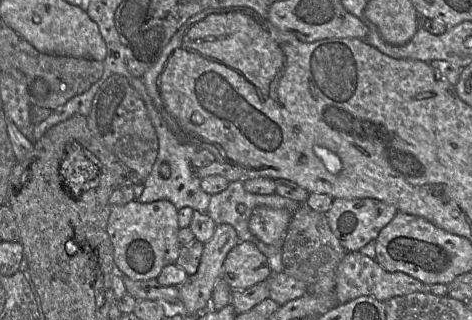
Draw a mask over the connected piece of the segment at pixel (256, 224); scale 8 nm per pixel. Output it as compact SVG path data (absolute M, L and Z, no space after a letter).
M261 205L253 209L249 230L260 241L282 248L293 212Z

